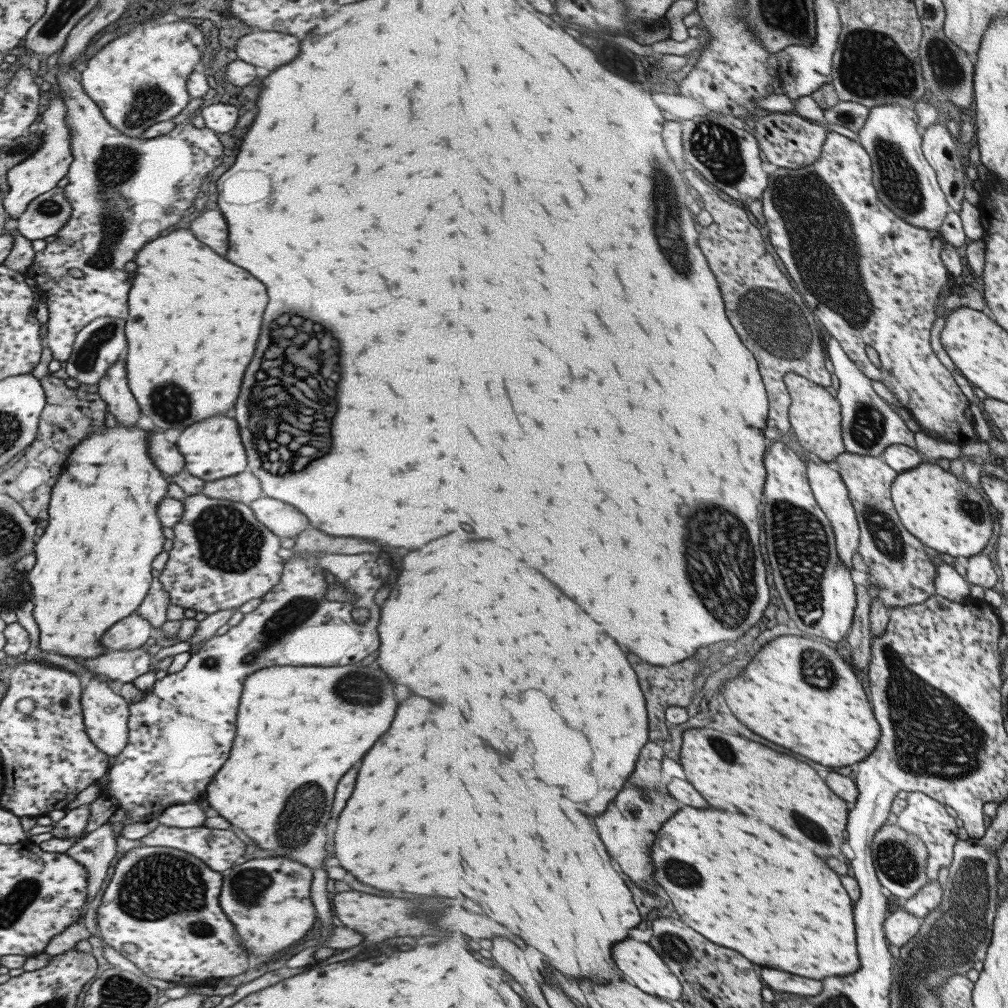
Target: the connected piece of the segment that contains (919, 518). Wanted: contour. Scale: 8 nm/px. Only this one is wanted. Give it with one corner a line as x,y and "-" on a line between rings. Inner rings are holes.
925,460
919,467
901,472
897,476
896,483
892,485
892,497
904,525
919,540
925,540
925,544
929,544
939,553
943,552
955,558
964,556
969,559
971,556
983,552
987,548
991,536
995,534
993,516
991,516
993,506
990,506
989,501
987,502
975,489
965,478
960,480
955,474
936,465
934,461

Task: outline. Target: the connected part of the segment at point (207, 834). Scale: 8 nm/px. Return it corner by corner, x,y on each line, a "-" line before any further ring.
157,825
149,834
139,839
139,842
145,846
166,847
179,850
205,862
208,868
215,872
221,872
235,865
235,860
243,856
245,852
245,844
231,832
231,830
213,830
213,828
205,828
204,825
188,828
171,828

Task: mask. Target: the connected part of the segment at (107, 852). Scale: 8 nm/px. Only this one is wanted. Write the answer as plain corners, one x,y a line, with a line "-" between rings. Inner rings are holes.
111,822
98,826
96,830
87,834
87,837
71,844
71,847
67,848
63,854
73,858
88,872
87,895
82,906
83,918
86,908
97,899
105,871
116,854
116,842
113,838
113,830
111,830

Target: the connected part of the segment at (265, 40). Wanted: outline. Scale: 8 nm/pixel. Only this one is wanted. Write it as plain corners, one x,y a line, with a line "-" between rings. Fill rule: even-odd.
260,30
239,37
234,51
239,60
272,71
297,56
297,44
289,34

